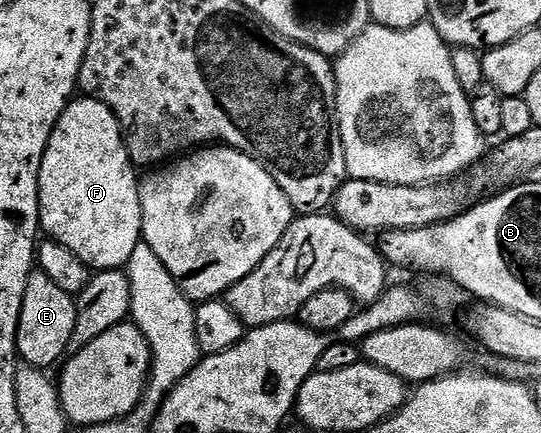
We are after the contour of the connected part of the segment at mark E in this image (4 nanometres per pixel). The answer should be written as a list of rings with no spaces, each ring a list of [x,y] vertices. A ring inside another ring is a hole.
[[[34,269],[27,280],[27,292],[23,292],[23,308],[19,312],[18,359],[24,365],[35,366],[43,371],[48,371],[49,366],[55,365],[57,361],[60,363],[66,357],[65,349],[73,346],[76,319],[76,297],[63,292],[63,288],[58,288],[55,280],[51,280],[51,276],[47,276],[41,269]]]

